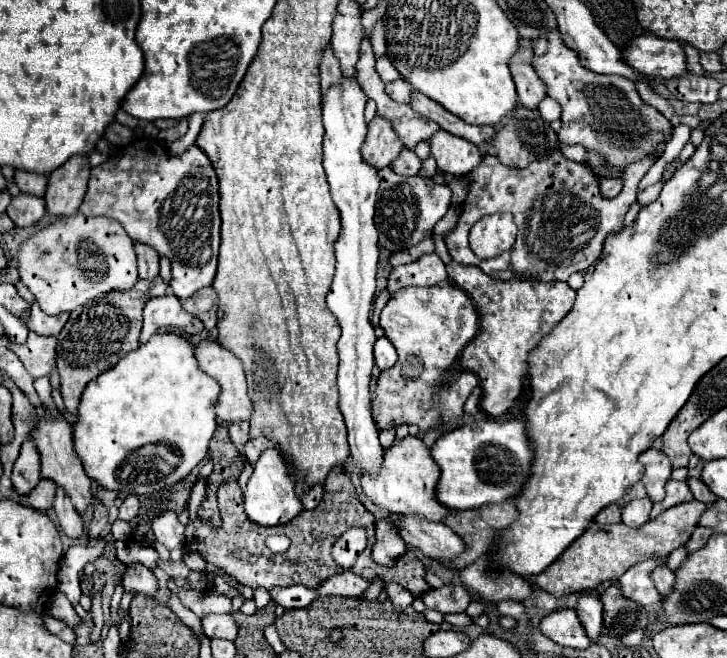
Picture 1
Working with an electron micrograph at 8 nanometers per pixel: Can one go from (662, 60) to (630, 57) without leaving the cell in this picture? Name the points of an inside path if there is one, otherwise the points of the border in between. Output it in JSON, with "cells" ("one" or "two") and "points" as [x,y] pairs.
{"cells":"one","points":[[646,57]]}

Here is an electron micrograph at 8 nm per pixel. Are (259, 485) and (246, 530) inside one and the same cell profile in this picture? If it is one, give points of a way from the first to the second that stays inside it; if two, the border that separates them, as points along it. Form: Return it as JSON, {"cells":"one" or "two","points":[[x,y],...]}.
{"cells":"two","points":[[242,491],[244,511],[251,522],[266,527],[279,527],[287,525],[287,522],[290,521]]}

